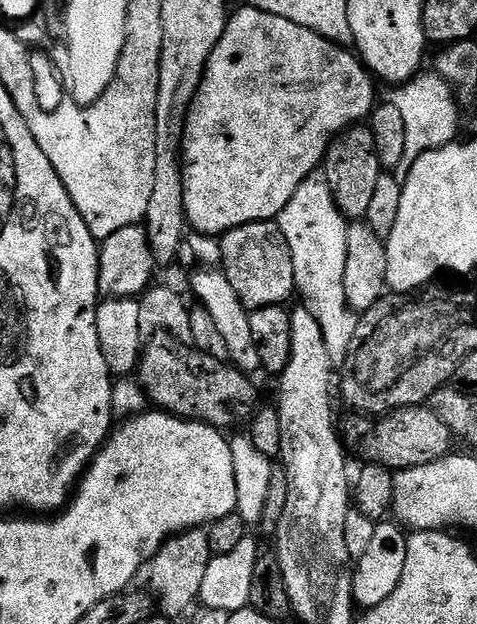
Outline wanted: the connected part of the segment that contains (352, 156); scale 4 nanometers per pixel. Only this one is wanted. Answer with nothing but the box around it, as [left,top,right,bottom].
[323,125,383,221]

